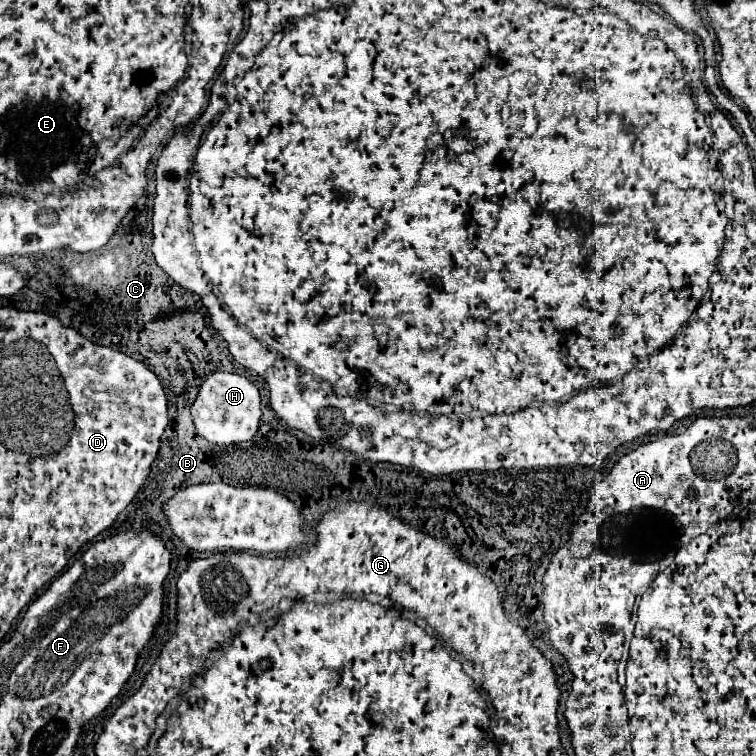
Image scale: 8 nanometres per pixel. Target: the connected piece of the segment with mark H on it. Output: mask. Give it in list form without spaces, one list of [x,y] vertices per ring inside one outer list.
[[[214,372],[204,378],[200,392],[192,404],[192,418],[196,432],[212,444],[238,444],[252,440],[260,428],[260,394],[258,388],[240,374]]]

